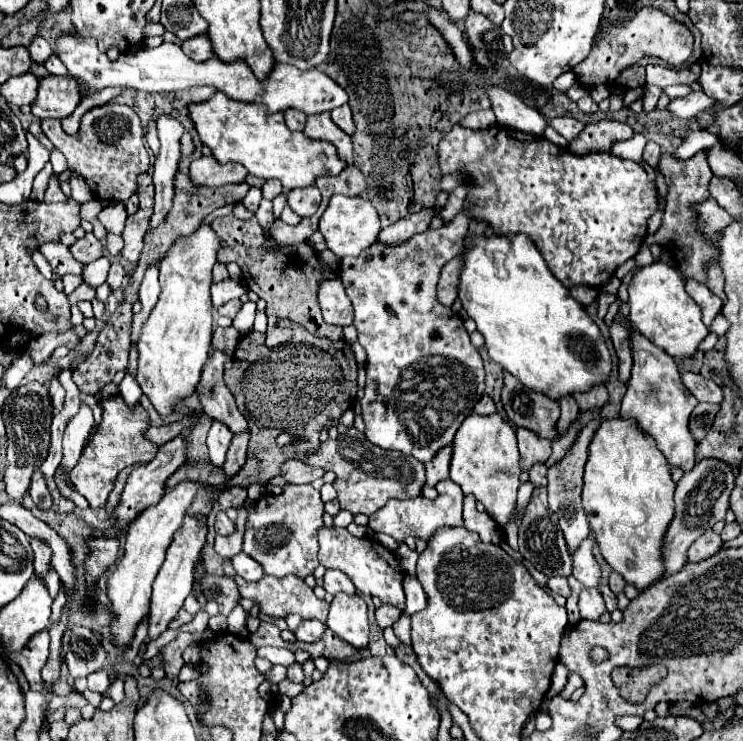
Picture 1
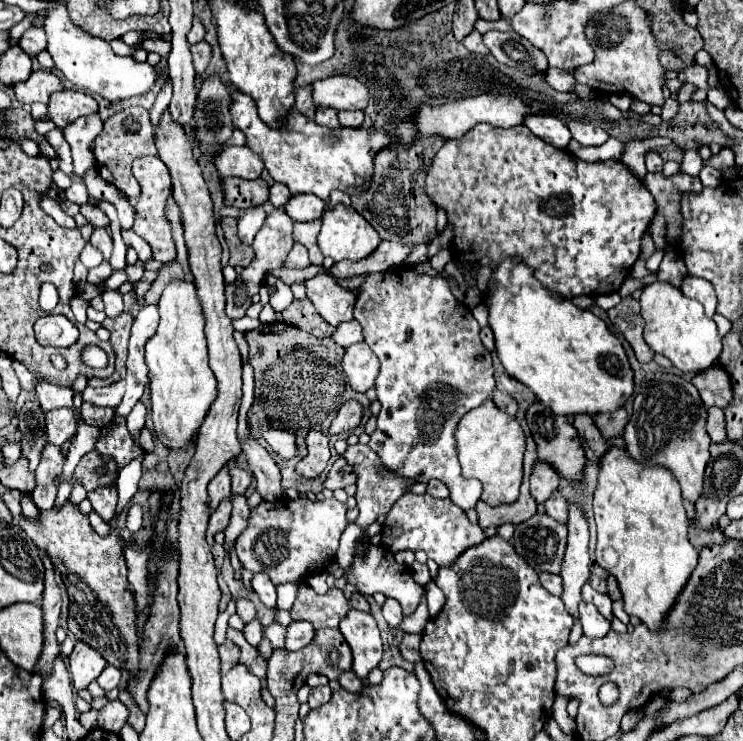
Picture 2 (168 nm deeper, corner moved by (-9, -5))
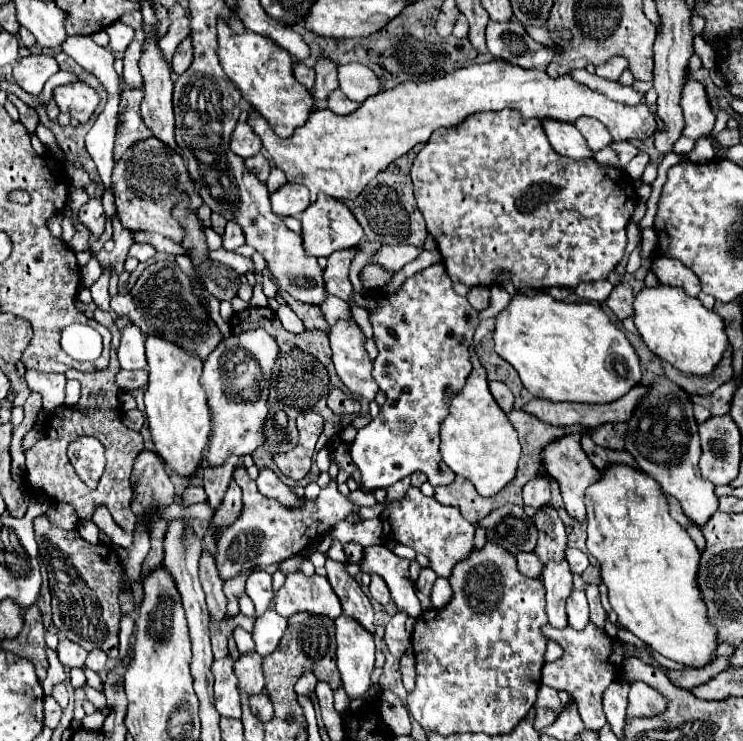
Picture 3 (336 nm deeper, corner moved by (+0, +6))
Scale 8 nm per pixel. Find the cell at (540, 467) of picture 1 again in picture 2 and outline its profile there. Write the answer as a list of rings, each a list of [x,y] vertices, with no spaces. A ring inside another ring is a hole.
[[[553,492],[551,498],[545,502],[545,512],[547,512],[547,516],[555,518],[557,522],[567,524],[567,516],[569,516],[567,514],[567,500],[559,492]]]

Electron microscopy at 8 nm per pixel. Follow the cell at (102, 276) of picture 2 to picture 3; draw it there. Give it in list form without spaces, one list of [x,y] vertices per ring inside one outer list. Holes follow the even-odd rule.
[[[102,273],[102,277],[90,287],[90,291],[92,291],[92,299],[94,299],[94,303],[100,307],[100,309],[104,309],[104,311],[110,311],[112,313],[112,317],[116,319],[118,315],[110,309],[110,293],[108,293],[108,281],[110,281],[110,273]]]

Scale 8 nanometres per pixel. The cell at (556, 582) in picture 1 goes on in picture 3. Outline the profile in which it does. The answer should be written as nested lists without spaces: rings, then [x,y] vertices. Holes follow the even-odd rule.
[[[520,553],[520,555],[516,555],[516,559],[518,559],[518,569],[520,569],[524,575],[534,577],[534,579],[538,579],[538,577],[542,575],[544,563],[538,559],[536,553]]]

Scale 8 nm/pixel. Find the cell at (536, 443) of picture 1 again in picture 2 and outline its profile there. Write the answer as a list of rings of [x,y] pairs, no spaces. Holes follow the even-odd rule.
[[[537,462],[537,470],[533,470],[531,476],[531,496],[535,498],[535,502],[543,504],[545,500],[549,500],[551,492],[557,490],[557,486],[559,486],[559,478],[549,468],[549,464]]]

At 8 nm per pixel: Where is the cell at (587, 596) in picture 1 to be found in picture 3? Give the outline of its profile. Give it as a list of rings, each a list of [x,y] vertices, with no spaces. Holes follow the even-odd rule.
[[[572,591],[566,603],[566,611],[568,611],[568,625],[572,625],[574,629],[584,629],[590,621],[590,611],[588,611],[588,601],[584,591]]]

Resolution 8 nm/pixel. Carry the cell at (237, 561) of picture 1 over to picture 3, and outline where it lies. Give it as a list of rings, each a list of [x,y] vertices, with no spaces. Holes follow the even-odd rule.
[[[254,571],[248,575],[246,581],[246,593],[254,601],[256,611],[264,613],[270,607],[272,601],[272,575],[266,571]]]

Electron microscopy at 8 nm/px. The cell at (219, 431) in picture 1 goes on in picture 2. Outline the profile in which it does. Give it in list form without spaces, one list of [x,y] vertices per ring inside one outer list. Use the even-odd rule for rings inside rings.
[[[235,458],[227,462],[227,468],[229,468],[229,472],[231,472],[231,494],[233,494],[233,496],[245,494],[247,488],[251,486],[253,476],[251,476],[247,470],[241,470],[241,468],[237,466],[237,462],[235,462]]]

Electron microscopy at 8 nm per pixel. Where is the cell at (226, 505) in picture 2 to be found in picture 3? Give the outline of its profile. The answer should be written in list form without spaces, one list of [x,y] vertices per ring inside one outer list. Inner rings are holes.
[[[230,457],[224,465],[220,467],[208,467],[204,465],[202,469],[202,481],[204,481],[204,489],[208,495],[208,503],[210,507],[216,511],[220,507],[220,501],[224,499],[224,493],[228,489],[228,481],[234,473],[234,467],[238,463],[238,457]]]

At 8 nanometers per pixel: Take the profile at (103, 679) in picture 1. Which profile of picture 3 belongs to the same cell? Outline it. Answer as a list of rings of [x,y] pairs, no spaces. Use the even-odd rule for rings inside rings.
[[[94,649],[90,651],[88,655],[88,661],[86,661],[86,667],[96,671],[96,673],[102,673],[106,669],[106,661],[108,661],[108,655],[102,651],[102,649]]]

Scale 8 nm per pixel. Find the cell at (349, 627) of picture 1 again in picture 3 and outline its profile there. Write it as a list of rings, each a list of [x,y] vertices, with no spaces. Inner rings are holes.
[[[340,615],[336,621],[336,657],[342,685],[350,699],[366,693],[374,671],[374,637],[360,623]]]

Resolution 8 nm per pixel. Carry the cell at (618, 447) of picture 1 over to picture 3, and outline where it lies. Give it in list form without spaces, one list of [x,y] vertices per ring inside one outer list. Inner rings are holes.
[[[612,463],[600,481],[586,489],[586,511],[586,549],[602,567],[618,623],[666,659],[690,667],[708,665],[716,649],[716,629],[706,619],[706,605],[696,587],[700,551],[670,517],[660,483],[640,469]]]

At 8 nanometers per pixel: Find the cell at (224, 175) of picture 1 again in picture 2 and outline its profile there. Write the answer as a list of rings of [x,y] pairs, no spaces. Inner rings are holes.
[[[229,146],[215,158],[215,166],[221,176],[239,176],[247,180],[255,180],[263,172],[263,160],[253,154],[247,146]]]

